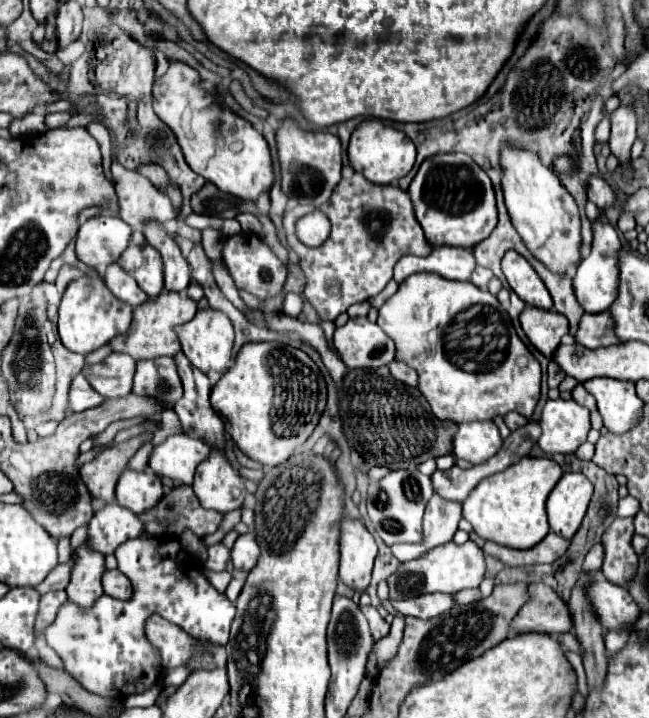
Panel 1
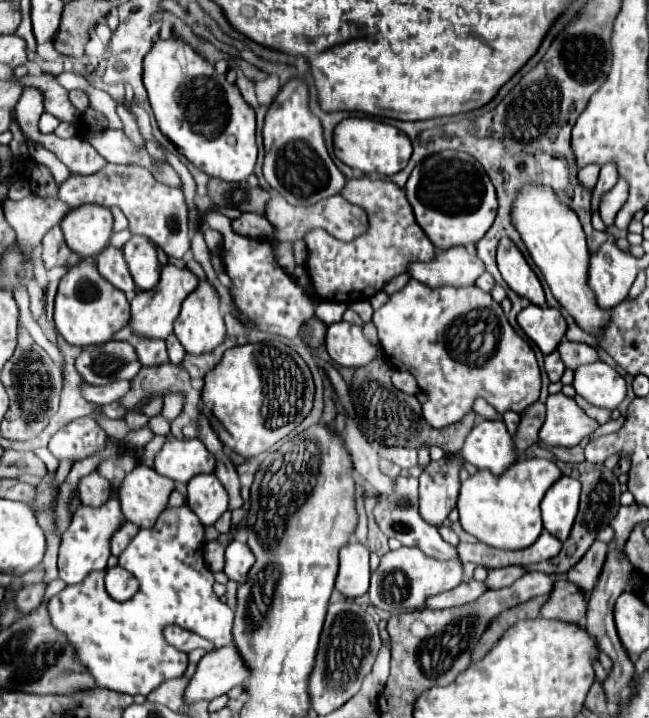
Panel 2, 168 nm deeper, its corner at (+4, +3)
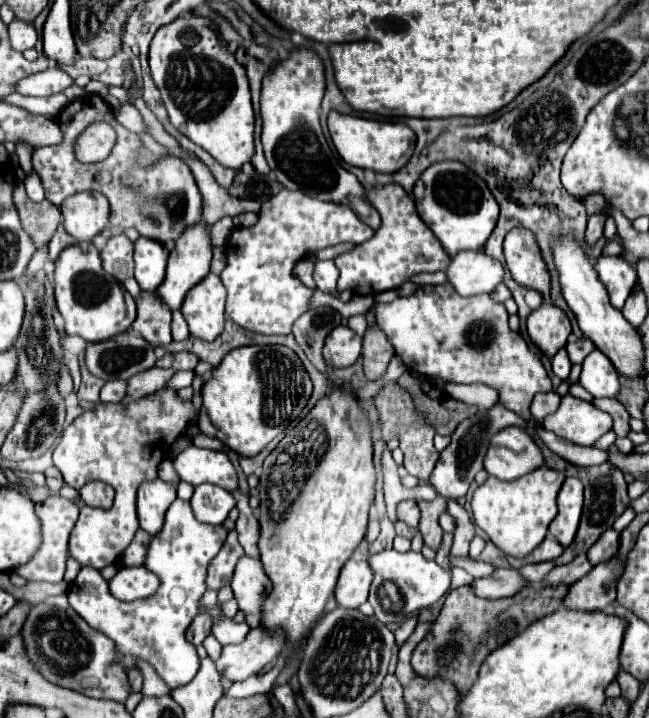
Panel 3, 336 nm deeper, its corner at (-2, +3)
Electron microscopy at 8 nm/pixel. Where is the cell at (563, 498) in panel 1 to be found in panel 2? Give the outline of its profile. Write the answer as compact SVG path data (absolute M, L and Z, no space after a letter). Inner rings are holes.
M562 475L544 495L542 499L542 521L544 529L566 541L578 513L578 499L580 499L580 481L574 477Z

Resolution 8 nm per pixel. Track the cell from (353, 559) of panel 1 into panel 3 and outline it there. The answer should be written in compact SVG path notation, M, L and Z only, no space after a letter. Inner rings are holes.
M350 559L338 577L338 585L334 591L336 603L344 609L358 609L368 599L368 589L372 583L372 569L368 569L366 561Z

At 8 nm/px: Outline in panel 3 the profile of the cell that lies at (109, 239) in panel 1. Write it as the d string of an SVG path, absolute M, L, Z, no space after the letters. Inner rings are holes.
M80 191L68 197L60 205L64 229L78 239L88 243L94 235L108 227L108 199L96 191Z

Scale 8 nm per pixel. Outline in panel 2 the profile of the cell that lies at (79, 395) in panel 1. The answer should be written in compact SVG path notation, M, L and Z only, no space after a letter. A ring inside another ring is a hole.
M114 381L110 385L102 385L102 387L88 385L88 383L82 383L80 385L82 397L86 401L94 403L94 405L114 403L114 401L118 401L118 397L122 397L122 393L126 393L126 389L130 389L130 383L128 381Z

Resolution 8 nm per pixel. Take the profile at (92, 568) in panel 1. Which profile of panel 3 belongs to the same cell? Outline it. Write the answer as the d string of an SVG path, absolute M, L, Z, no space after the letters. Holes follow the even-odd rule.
M160 389L156 393L150 393L146 397L134 399L124 397L118 403L96 403L92 409L86 409L80 417L74 419L74 423L64 431L58 445L54 447L54 465L60 469L64 481L76 490L92 480L104 481L114 487L116 499L112 509L90 509L82 507L80 517L70 533L70 553L80 565L88 565L94 569L102 569L106 565L112 565L122 551L130 545L134 533L138 531L138 517L136 517L136 491L144 481L154 481L158 475L158 465L162 459L166 459L170 445L184 433L184 429L190 425L190 421L196 417L196 407L192 401L184 401L178 397L176 389Z

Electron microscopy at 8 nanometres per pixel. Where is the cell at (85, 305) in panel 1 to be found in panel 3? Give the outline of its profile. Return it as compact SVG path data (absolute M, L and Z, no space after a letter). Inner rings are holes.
M78 243L62 249L54 263L56 305L64 317L66 333L78 335L88 343L106 341L130 329L136 319L136 303L130 293L102 267L100 251L92 243Z

